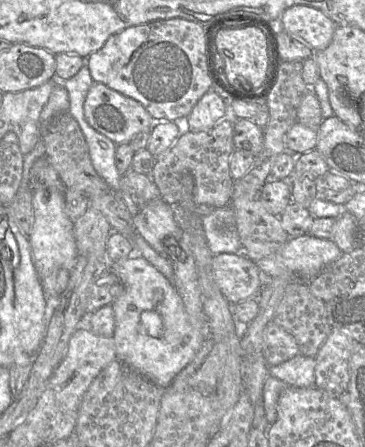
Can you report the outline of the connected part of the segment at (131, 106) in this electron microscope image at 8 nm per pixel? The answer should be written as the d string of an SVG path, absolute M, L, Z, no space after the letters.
M95 81L84 102L84 115L91 127L110 138L117 145L129 143L138 133L151 130L155 123L140 102Z

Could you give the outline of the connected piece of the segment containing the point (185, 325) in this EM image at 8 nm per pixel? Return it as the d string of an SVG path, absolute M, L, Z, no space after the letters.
M135 253L110 264L110 267L116 271L125 287L123 294L112 304L115 317L112 338L116 347L116 358L161 389L165 389L170 386L175 376L193 360L204 339L204 334L192 324L173 283L141 255Z

